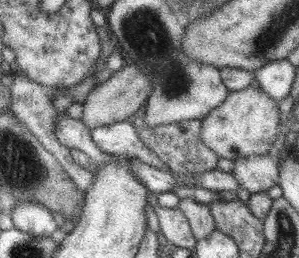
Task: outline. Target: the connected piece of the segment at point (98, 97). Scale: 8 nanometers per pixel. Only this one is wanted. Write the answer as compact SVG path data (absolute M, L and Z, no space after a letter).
M125 63L118 71L113 72L108 80L104 80L99 86L91 90L82 105L80 120L86 128L92 130L97 126L104 126L113 122L129 120L130 116L146 104L146 96L150 92L146 73L142 73L134 64Z

